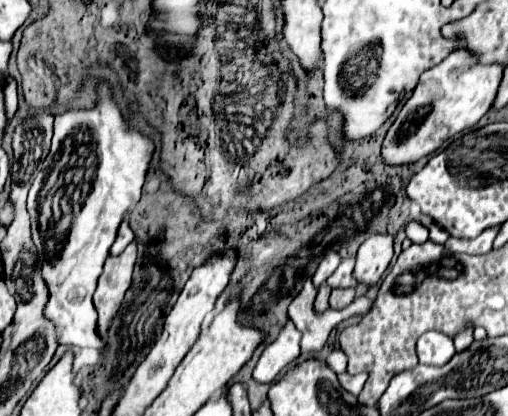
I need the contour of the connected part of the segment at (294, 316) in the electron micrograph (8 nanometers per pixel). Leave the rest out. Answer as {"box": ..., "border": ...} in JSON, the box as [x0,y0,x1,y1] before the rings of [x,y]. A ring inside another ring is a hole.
{"box":[289,276,355,356],"border":[[[311,276],[307,278],[301,292],[293,298],[289,304],[289,318],[297,326],[297,330],[303,332],[301,340],[301,356],[313,356],[311,352],[317,352],[323,348],[323,344],[329,338],[329,332],[345,318],[353,316],[355,310],[347,306],[345,310],[325,310],[323,314],[313,312],[313,300],[317,296],[317,288],[311,282]]]}

